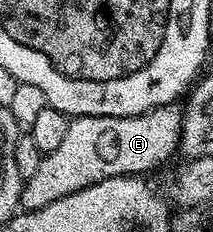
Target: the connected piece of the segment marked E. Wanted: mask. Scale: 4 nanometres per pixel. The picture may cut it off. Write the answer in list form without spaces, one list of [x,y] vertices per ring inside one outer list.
[[[163,105],[151,108],[149,111],[133,113],[134,115],[79,115],[71,118],[68,125],[68,133],[63,137],[58,148],[52,149],[52,153],[43,155],[39,168],[32,177],[22,184],[21,210],[33,213],[50,207],[52,201],[66,199],[68,193],[82,191],[88,185],[105,183],[108,179],[115,179],[118,175],[132,175],[142,177],[145,171],[158,167],[173,151],[179,150],[182,142],[182,117],[183,108]]]

